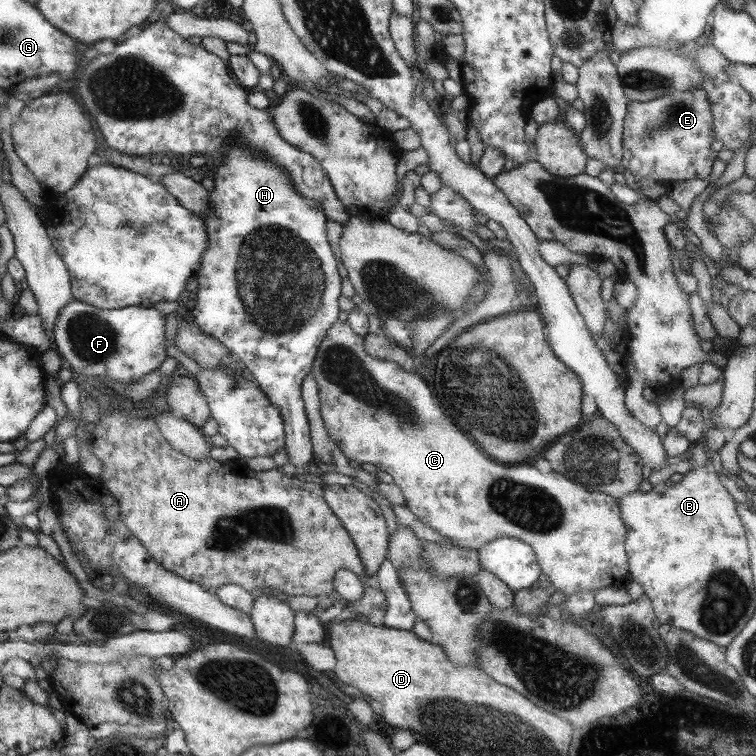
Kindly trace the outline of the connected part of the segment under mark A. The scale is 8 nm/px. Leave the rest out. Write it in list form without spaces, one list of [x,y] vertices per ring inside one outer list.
[[[107,412],[99,416],[98,422],[94,426],[91,435],[90,452],[92,452],[102,464],[102,472],[99,476],[99,483],[108,490],[108,493],[118,501],[118,518],[123,525],[140,540],[141,546],[148,550],[148,553],[156,559],[165,570],[173,571],[179,578],[186,581],[195,582],[203,588],[220,588],[225,584],[235,584],[246,590],[248,593],[253,592],[256,588],[269,588],[269,590],[279,590],[288,596],[314,596],[316,598],[324,597],[325,594],[333,593],[333,579],[337,570],[350,570],[361,578],[367,578],[362,565],[361,558],[356,545],[345,531],[344,525],[340,519],[332,513],[328,503],[324,501],[323,485],[317,483],[308,483],[298,480],[295,477],[288,476],[280,472],[278,468],[272,470],[263,470],[263,472],[251,472],[253,476],[243,476],[243,472],[237,469],[237,463],[219,464],[215,460],[207,459],[189,459],[169,446],[160,430],[157,430],[156,424],[151,419],[137,416],[129,418],[116,412]]]

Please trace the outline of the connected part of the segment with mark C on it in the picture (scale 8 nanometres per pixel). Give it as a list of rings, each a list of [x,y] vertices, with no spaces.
[[[347,321],[333,322],[331,328],[325,333],[324,340],[316,352],[316,360],[312,364],[312,375],[318,384],[318,399],[320,403],[320,418],[327,432],[327,437],[335,443],[335,446],[347,457],[359,463],[373,464],[375,468],[383,471],[393,479],[393,484],[399,487],[404,498],[404,505],[425,525],[432,528],[435,533],[443,536],[451,545],[460,546],[461,548],[469,548],[478,550],[483,545],[495,541],[497,538],[515,538],[533,549],[536,555],[537,564],[540,566],[540,574],[545,575],[552,584],[552,587],[564,594],[571,596],[578,592],[586,590],[597,590],[603,587],[613,587],[613,584],[623,584],[623,576],[627,574],[627,557],[623,550],[623,540],[627,538],[627,524],[623,521],[620,514],[620,506],[618,498],[600,492],[588,492],[587,489],[581,487],[579,483],[571,482],[567,478],[563,478],[557,472],[547,472],[547,474],[539,474],[537,468],[530,466],[501,466],[491,462],[487,456],[483,456],[479,452],[479,448],[465,438],[465,434],[461,434],[461,430],[449,420],[445,418],[443,410],[435,404],[435,398],[431,394],[431,390],[427,388],[427,384],[415,376],[415,373],[403,372],[399,365],[393,368],[393,362],[381,359],[375,359],[369,355],[363,347],[363,339],[360,335],[352,330]]]

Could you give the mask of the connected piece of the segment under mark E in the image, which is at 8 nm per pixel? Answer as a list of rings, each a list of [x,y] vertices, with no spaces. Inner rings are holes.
[[[694,86],[689,90],[673,91],[665,96],[654,98],[647,102],[627,101],[627,113],[624,117],[624,154],[622,154],[622,169],[627,168],[636,178],[652,178],[663,186],[668,186],[675,180],[691,180],[700,178],[712,172],[713,153],[711,152],[712,113],[709,108],[706,89]]]

